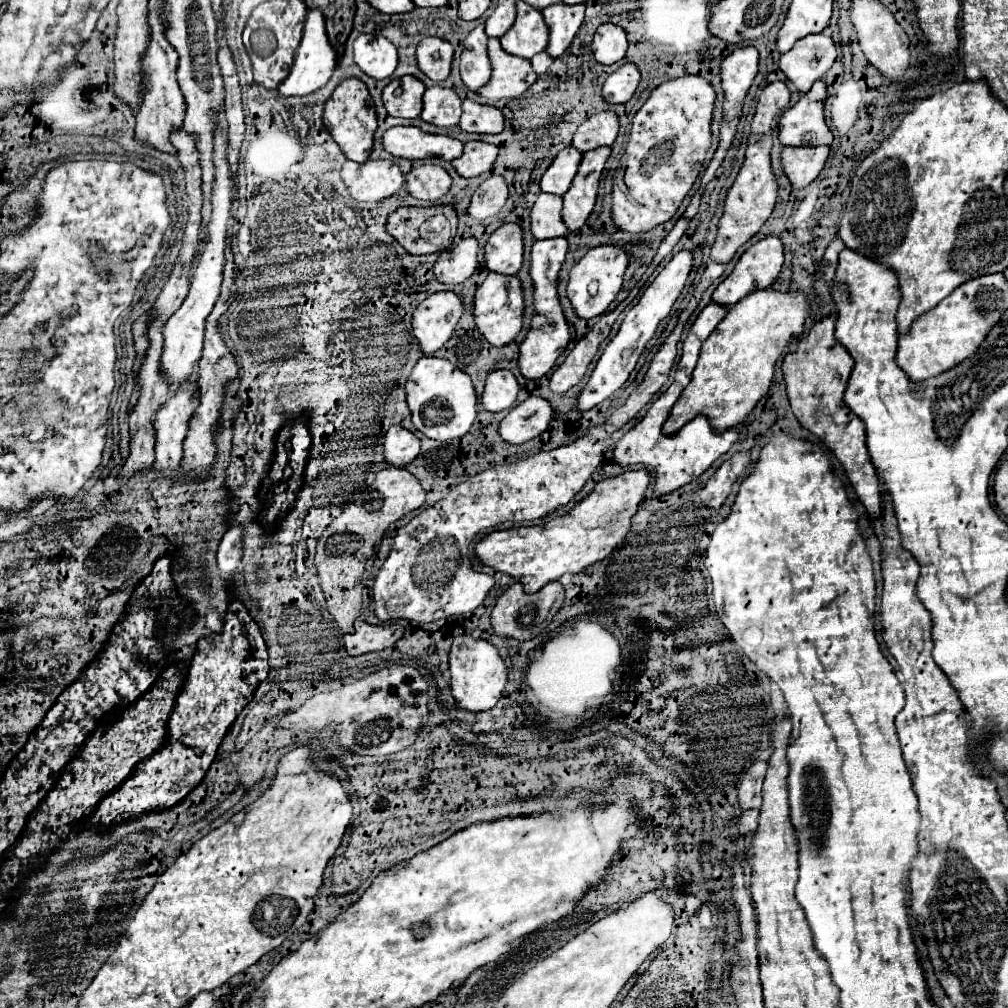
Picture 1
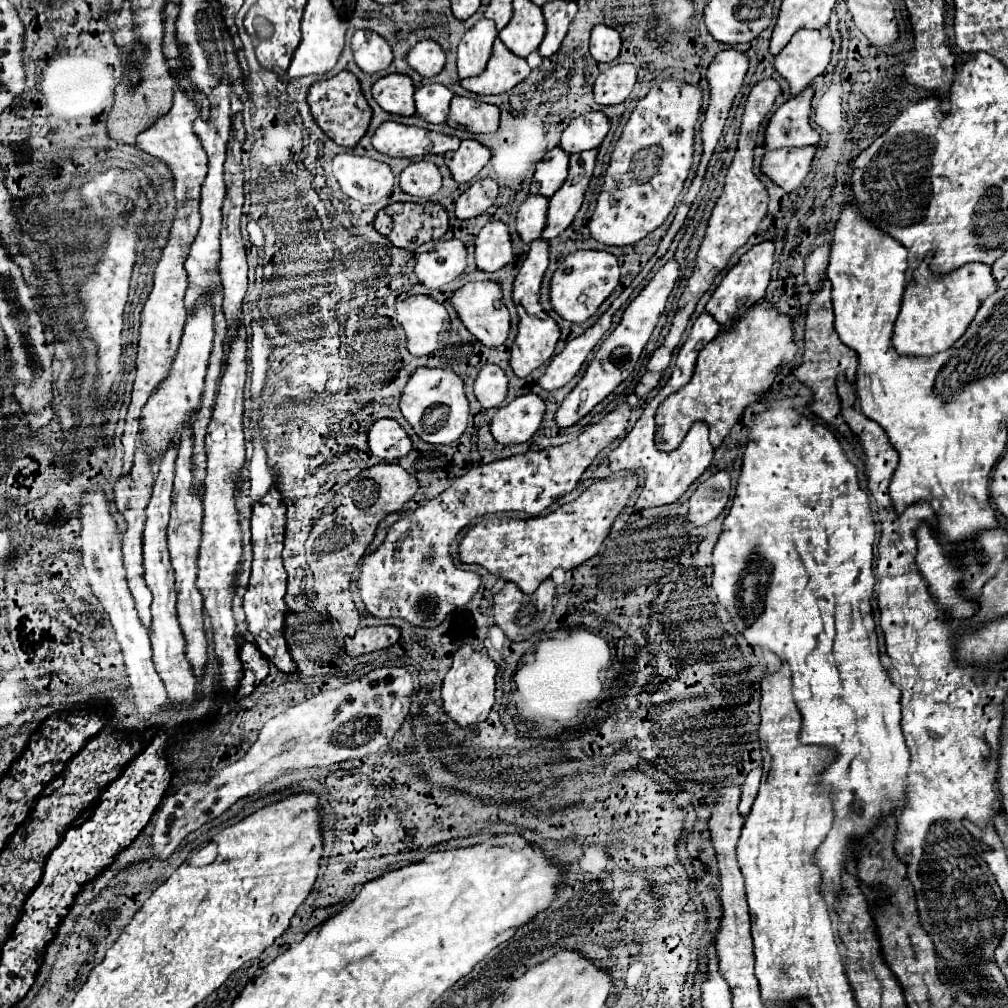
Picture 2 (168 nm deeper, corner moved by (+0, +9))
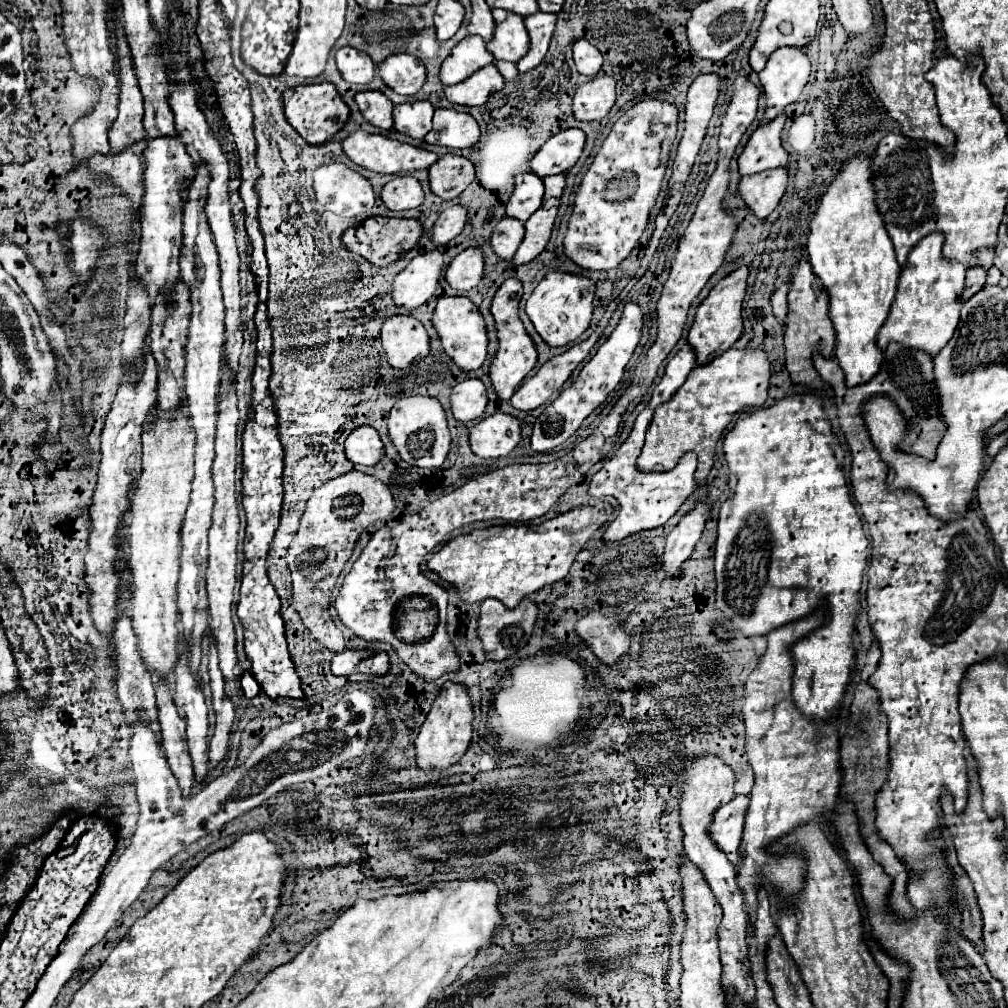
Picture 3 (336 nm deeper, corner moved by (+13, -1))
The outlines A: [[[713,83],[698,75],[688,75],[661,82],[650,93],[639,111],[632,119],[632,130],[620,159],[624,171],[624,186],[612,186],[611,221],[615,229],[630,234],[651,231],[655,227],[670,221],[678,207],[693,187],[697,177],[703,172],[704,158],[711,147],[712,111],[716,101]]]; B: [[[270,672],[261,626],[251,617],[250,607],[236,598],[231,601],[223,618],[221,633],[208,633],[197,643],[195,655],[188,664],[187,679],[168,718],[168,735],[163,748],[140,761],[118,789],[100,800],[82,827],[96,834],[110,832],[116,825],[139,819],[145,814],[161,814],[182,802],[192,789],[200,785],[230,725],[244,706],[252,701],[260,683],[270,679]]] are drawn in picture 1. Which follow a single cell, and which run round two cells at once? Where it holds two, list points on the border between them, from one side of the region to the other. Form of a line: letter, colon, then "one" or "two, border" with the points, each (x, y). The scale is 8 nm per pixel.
A: one
B: one

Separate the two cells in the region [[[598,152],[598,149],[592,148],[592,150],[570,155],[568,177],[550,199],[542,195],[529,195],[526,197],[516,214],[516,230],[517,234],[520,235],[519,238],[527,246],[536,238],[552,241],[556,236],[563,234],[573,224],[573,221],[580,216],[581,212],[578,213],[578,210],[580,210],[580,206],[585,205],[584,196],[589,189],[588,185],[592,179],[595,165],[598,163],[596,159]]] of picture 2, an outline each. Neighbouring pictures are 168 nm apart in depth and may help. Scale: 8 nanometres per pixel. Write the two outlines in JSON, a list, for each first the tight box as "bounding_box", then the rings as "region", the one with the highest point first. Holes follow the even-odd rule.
[{"bounding_box":[541,149,598,241],"region":[[[598,149],[570,155],[569,173],[560,189],[552,195],[548,203],[548,222],[541,238],[552,241],[563,234],[573,224],[581,212],[580,206],[585,205],[585,194],[589,189],[589,182],[595,165]]]},{"bounding_box":[516,195,549,245],"region":[[[529,195],[516,214],[516,230],[519,238],[528,245],[541,238],[548,222],[549,199],[542,195]]]}]

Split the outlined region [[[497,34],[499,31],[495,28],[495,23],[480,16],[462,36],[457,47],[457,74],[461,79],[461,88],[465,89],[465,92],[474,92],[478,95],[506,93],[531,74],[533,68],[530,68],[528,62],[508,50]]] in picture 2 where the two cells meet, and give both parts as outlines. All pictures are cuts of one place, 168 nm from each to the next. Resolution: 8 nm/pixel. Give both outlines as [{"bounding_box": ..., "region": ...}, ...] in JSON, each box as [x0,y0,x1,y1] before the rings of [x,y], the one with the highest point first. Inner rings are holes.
[{"bounding_box":[457,17,497,79],"region":[[[478,17],[471,25],[457,47],[457,74],[460,79],[484,72],[497,34],[495,23],[486,17]]]},{"bounding_box":[459,37,532,95],"region":[[[496,37],[484,72],[472,78],[463,78],[459,83],[465,92],[478,95],[501,94],[527,79],[532,69],[524,58],[508,50],[500,37]]]}]

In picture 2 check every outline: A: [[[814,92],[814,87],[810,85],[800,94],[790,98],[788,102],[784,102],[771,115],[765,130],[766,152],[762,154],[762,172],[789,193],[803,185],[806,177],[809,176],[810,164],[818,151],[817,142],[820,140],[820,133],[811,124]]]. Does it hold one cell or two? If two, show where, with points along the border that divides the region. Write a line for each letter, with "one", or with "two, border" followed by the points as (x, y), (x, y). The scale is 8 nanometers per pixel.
A: two, border (816, 145), (777, 147), (766, 150)

